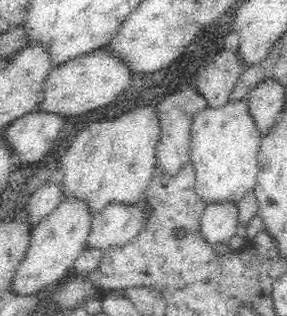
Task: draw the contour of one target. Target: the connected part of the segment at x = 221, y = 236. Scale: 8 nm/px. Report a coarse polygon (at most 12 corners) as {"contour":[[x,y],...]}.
{"contour":[[236,200],[211,201],[202,234],[228,244],[238,229]]}

